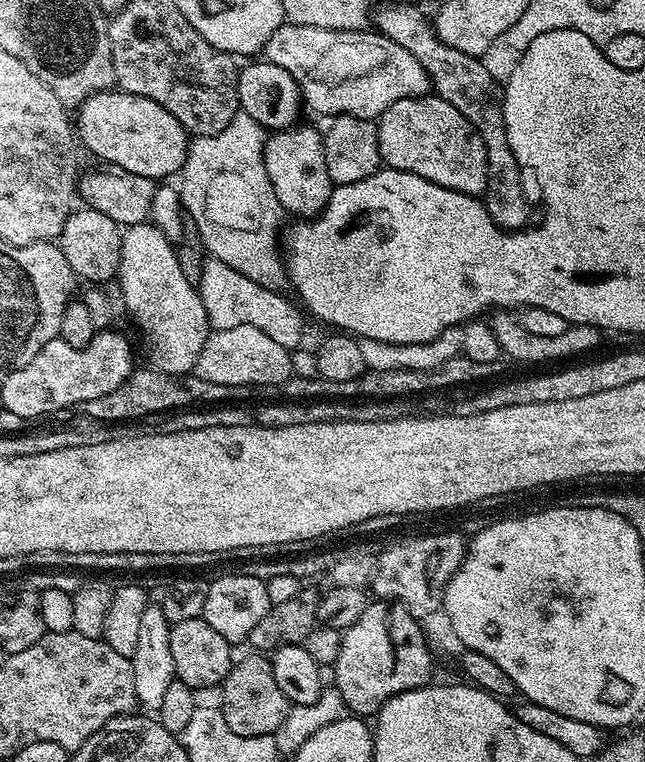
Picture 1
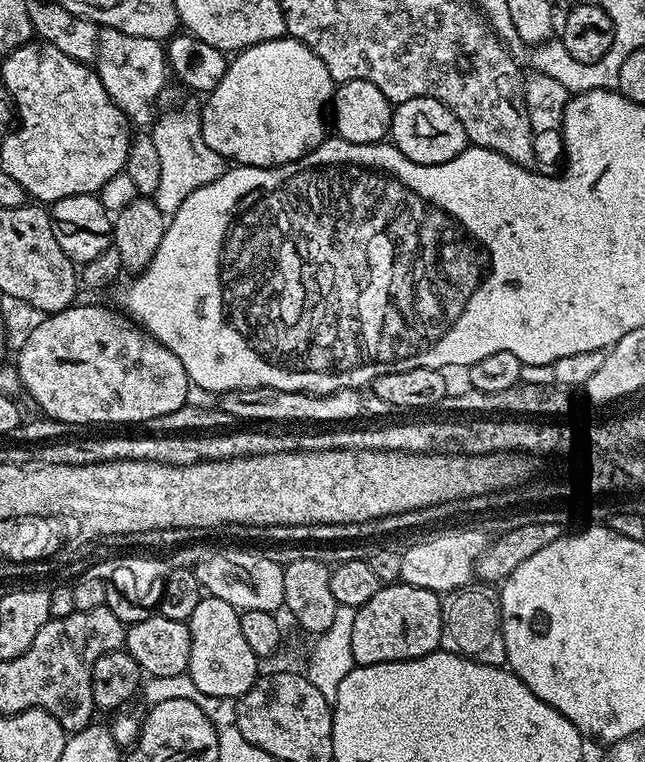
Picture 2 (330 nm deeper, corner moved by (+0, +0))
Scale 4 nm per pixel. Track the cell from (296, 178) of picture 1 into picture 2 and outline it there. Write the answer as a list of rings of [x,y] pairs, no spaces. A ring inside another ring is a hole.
[[[281,38],[271,40],[270,42],[258,42],[249,48],[241,48],[239,52],[235,53],[229,59],[228,68],[222,74],[218,86],[214,86],[214,90],[207,93],[206,99],[203,101],[203,112],[201,114],[202,138],[205,139],[206,144],[212,150],[216,150],[218,154],[224,156],[224,159],[233,165],[246,168],[277,168],[283,164],[301,160],[307,152],[313,152],[326,139],[326,132],[324,132],[324,108],[326,112],[333,95],[334,81],[330,78],[330,74],[322,62],[322,58],[318,58],[318,54],[311,52],[301,40]]]

